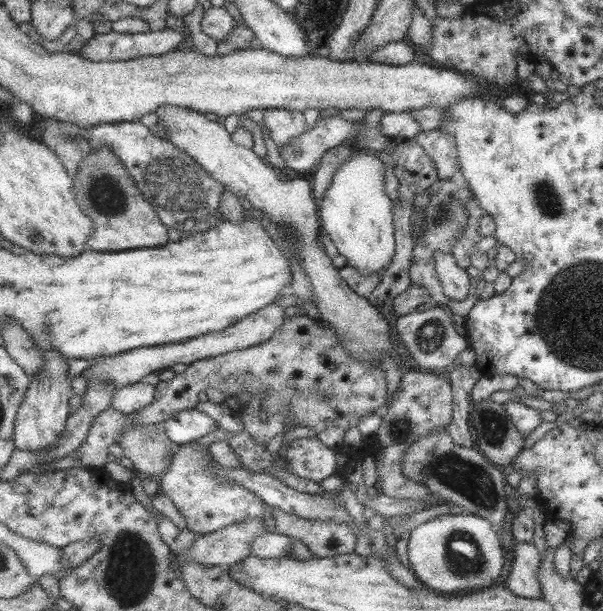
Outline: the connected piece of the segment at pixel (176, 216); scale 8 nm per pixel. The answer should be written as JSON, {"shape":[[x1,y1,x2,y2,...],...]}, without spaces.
{"shape":[[139,121,114,122,92,125,89,147,110,148,136,180,143,199,160,217,164,227,181,230,180,237,192,233,204,233,211,227,211,218,216,216,220,197,225,189,214,181,193,158,174,147,168,140,157,138,151,129]]}

